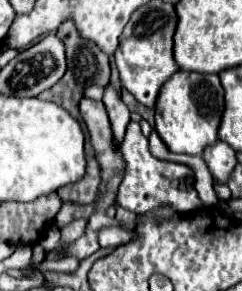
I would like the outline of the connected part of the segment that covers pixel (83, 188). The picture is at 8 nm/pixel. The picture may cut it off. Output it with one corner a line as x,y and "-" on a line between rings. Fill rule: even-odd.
86,152
86,162
88,162
88,168
86,168
84,178
74,184
62,186
58,190
58,194
62,196
62,202
68,202
68,200
78,202
78,204
94,202
94,196
96,196
96,190
100,184
100,168
94,158
94,152

